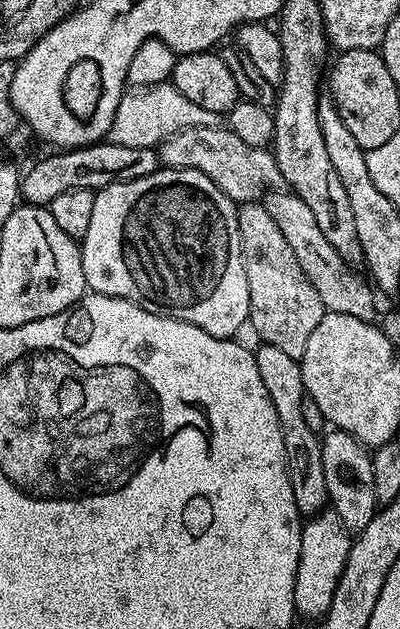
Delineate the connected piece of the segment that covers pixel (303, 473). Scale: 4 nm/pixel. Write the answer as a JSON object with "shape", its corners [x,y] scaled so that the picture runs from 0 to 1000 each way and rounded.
{"shape":[[[660,545],[645,550],[633,563],[638,583],[648,583],[658,615],[668,615],[668,628],[678,628],[678,642],[688,647],[688,660],[698,660],[698,679],[708,685],[718,762],[728,762],[738,806],[755,819],[790,819],[823,803],[818,755],[808,755],[803,695],[788,685],[778,685],[778,679],[768,679],[768,671],[758,666],[758,634],[768,626],[750,572],[710,563],[698,552],[678,552]]]}

